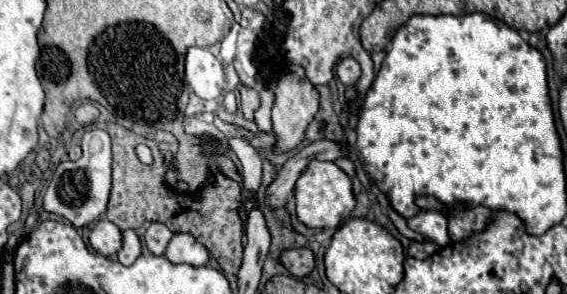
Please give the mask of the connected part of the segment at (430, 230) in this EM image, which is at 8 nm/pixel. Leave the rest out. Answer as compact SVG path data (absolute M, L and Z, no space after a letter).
M419 211L417 215L407 219L407 225L413 231L433 239L441 247L451 243L449 237L447 237L447 217L443 213L439 213L439 211Z

